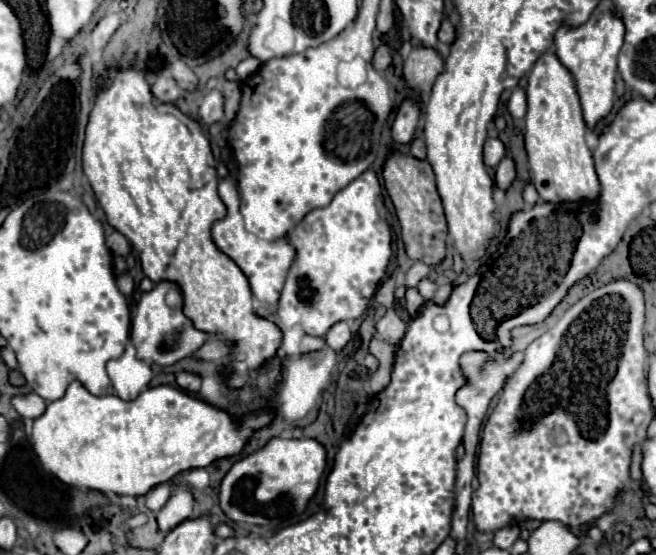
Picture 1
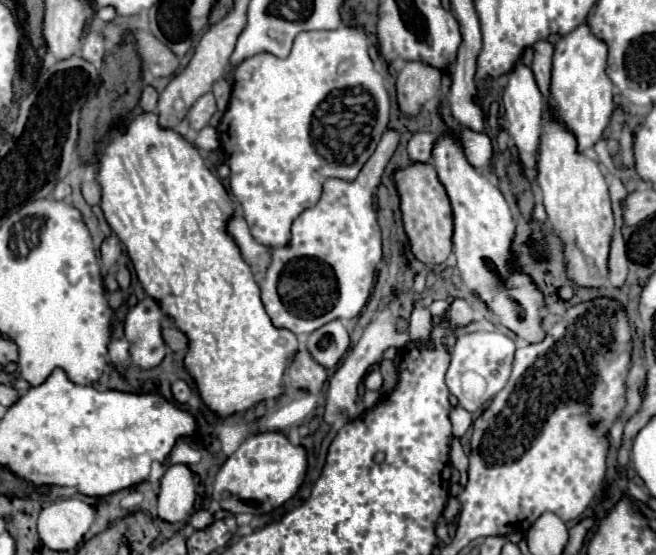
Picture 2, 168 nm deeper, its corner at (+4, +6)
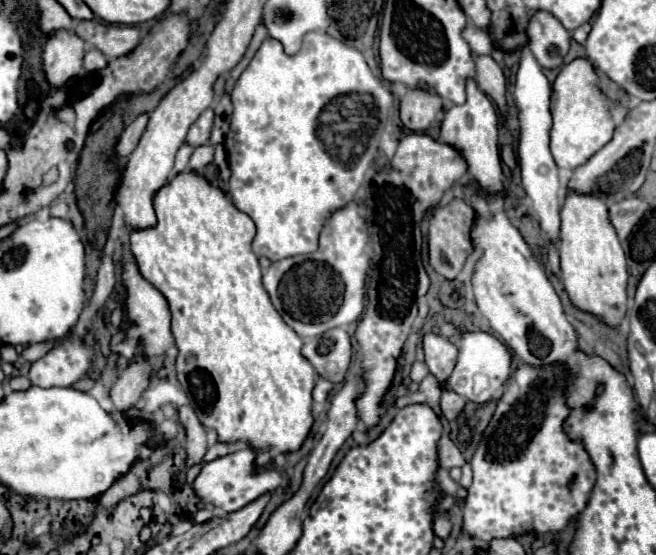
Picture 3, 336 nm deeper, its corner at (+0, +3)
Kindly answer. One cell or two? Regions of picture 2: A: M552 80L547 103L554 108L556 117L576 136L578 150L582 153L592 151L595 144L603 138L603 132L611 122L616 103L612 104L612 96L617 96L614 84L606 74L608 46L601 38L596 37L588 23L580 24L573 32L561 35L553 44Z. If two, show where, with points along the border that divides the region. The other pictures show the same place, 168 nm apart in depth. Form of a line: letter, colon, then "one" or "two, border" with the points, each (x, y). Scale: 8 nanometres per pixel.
A: one

